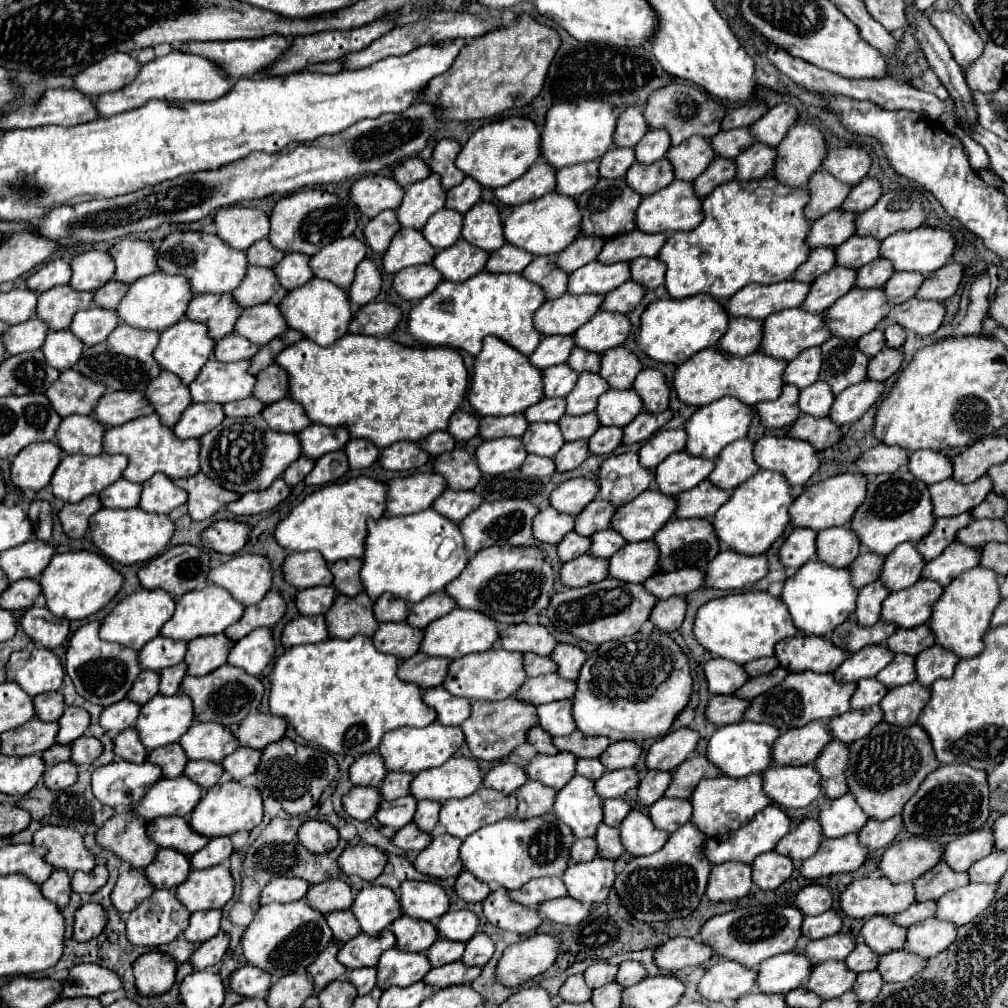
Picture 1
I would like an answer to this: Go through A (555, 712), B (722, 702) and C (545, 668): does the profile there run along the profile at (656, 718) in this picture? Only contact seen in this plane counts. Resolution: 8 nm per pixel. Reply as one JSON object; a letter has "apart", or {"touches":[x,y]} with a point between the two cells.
{"A":{"touches":[572,715]},"B":"apart","C":"apart"}

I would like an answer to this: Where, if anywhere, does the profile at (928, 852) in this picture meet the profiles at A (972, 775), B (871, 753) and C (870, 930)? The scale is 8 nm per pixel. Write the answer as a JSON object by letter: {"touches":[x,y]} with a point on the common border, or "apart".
{"A":{"touches":[922,838]},"B":"apart","C":"apart"}

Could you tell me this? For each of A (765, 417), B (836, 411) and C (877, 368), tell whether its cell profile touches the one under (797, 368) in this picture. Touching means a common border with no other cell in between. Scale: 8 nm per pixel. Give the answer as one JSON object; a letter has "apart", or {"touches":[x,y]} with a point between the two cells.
{"A":{"touches":[793,385]},"B":"apart","C":"apart"}

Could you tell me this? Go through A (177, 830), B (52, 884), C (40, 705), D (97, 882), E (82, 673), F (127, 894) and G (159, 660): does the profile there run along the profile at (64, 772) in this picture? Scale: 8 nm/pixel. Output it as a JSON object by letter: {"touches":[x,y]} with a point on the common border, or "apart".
{"A":"apart","B":"apart","C":"apart","D":"apart","E":"apart","F":"apart","G":"apart"}

